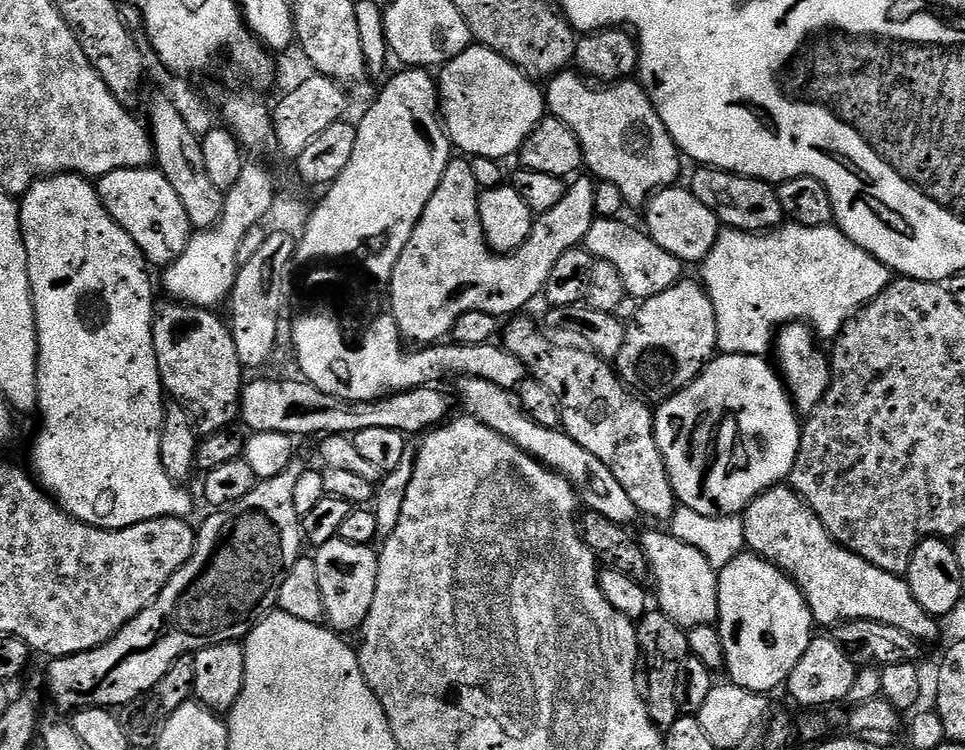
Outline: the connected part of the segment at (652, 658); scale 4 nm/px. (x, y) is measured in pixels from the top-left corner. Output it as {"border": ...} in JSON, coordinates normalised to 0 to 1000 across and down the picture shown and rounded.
{"border":[[[674,813],[659,832],[659,849],[663,857],[666,889],[668,892],[672,889],[672,912],[669,907],[672,949],[677,963],[680,964],[680,969],[690,973],[698,968],[698,963],[707,953],[696,932],[701,920],[701,909],[705,905],[705,887],[715,875],[713,843],[704,837],[689,816]]]}

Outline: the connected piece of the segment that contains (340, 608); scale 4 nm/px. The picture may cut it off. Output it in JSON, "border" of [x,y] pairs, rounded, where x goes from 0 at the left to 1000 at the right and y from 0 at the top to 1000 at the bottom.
{"border":[[[351,717],[331,727],[325,745],[330,755],[330,783],[334,785],[334,803],[339,831],[349,844],[362,845],[376,839],[383,803],[388,803],[388,781],[392,776],[392,736],[376,725],[367,728]]]}

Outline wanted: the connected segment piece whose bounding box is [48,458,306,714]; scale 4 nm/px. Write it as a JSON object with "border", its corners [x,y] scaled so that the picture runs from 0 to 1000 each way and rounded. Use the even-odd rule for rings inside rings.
{"border":[[[305,611],[296,621],[296,627],[288,632],[287,636],[270,639],[263,648],[263,653],[259,653],[259,659],[255,659],[255,664],[242,669],[237,677],[221,681],[219,684],[220,689],[211,700],[206,700],[203,711],[201,739],[180,764],[174,780],[168,785],[164,792],[164,797],[155,809],[147,813],[147,819],[140,821],[113,859],[108,859],[105,864],[98,864],[85,872],[59,875],[51,884],[54,887],[50,891],[50,923],[54,927],[55,936],[60,943],[67,944],[67,951],[70,952],[84,944],[124,947],[127,945],[130,939],[139,936],[139,931],[143,931],[151,920],[164,915],[164,909],[168,909],[168,899],[172,899],[172,893],[176,893],[176,888],[185,875],[205,871],[209,865],[216,864],[219,859],[239,859],[241,856],[252,855],[256,849],[259,839],[268,832],[279,816],[287,809],[288,787],[292,787],[292,776],[296,776],[296,765],[301,765],[305,749],[310,747],[313,740],[313,732],[311,732],[311,725],[313,727],[313,689],[309,685],[309,680],[305,680],[305,648],[309,648],[309,637],[313,637],[313,632],[316,628],[317,619],[314,619],[311,611]]]}

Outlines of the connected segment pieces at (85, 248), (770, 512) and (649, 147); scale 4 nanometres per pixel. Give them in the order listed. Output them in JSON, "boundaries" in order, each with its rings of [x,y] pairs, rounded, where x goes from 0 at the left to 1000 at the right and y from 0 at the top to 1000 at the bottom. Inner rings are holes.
{"boundaries":[[[[67,232],[65,235],[47,235],[33,244],[30,256],[26,256],[21,273],[21,311],[25,315],[25,327],[29,340],[29,369],[33,383],[33,407],[37,415],[37,449],[41,461],[41,499],[39,556],[41,577],[37,581],[37,593],[33,597],[33,624],[36,639],[42,651],[75,689],[87,699],[96,699],[99,704],[130,704],[143,696],[163,693],[169,688],[187,688],[191,667],[187,663],[188,652],[181,640],[172,632],[168,621],[168,573],[172,548],[172,524],[166,508],[166,488],[160,464],[158,429],[162,420],[164,400],[158,396],[158,368],[155,353],[150,347],[147,333],[114,291],[114,285],[99,257],[99,245],[94,239]]],[[[820,648],[795,651],[785,664],[776,669],[769,684],[769,692],[774,735],[783,737],[800,752],[805,752],[811,763],[821,769],[821,775],[831,787],[841,815],[842,828],[847,833],[865,835],[875,831],[876,827],[905,827],[918,835],[931,835],[931,840],[939,840],[939,845],[954,856],[973,851],[971,823],[955,813],[951,797],[947,797],[943,787],[940,772],[937,768],[922,765],[918,760],[910,760],[910,755],[897,749],[897,744],[874,731],[859,712],[856,701],[852,701],[848,685],[844,685],[844,680],[833,669],[824,651]]],[[[585,93],[567,108],[566,144],[571,153],[587,163],[587,168],[591,168],[595,179],[599,179],[608,228],[613,228],[612,233],[619,241],[636,243],[636,248],[645,253],[648,273],[670,273],[677,257],[704,241],[701,239],[705,235],[707,204],[694,184],[686,157],[682,157],[682,147],[676,140],[672,121],[658,105],[652,104],[629,115],[611,115],[610,108],[600,96]]]]}

